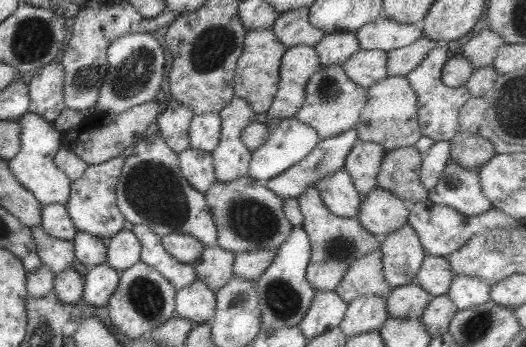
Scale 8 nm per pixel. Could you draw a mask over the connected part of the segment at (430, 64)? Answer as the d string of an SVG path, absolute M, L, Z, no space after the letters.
M446 42L436 43L425 55L425 58L405 76L416 96L419 130L421 130L423 136L432 138L434 142L448 141L461 132L458 126L458 112L461 106L472 97L464 85L457 88L449 88L441 82L441 69L450 57L445 44Z

